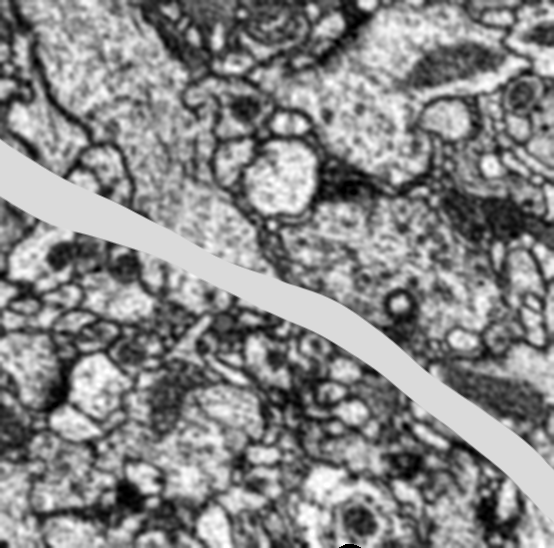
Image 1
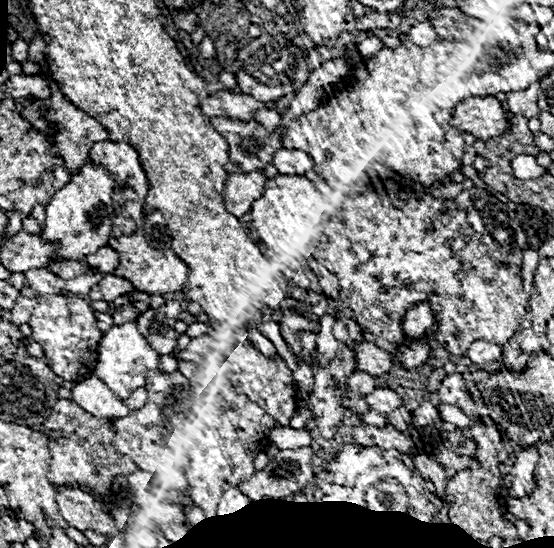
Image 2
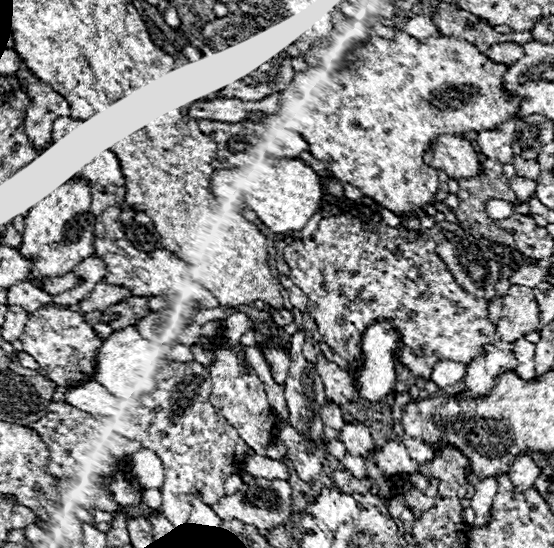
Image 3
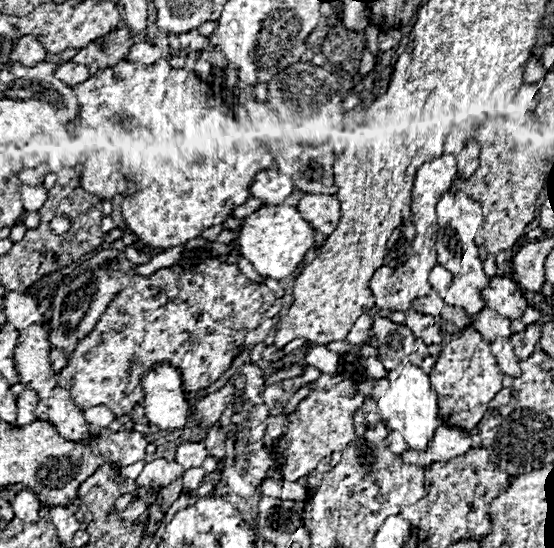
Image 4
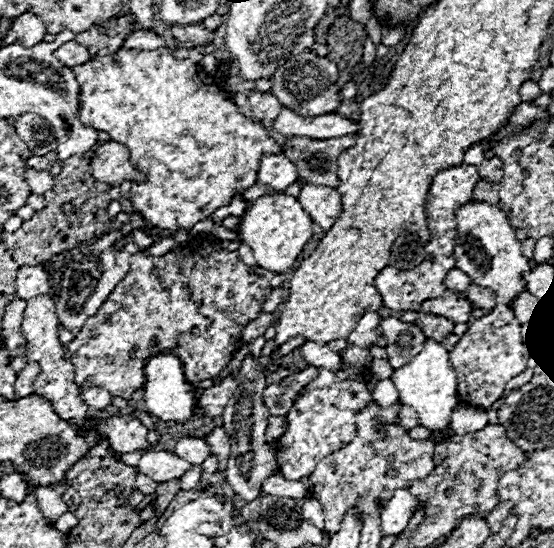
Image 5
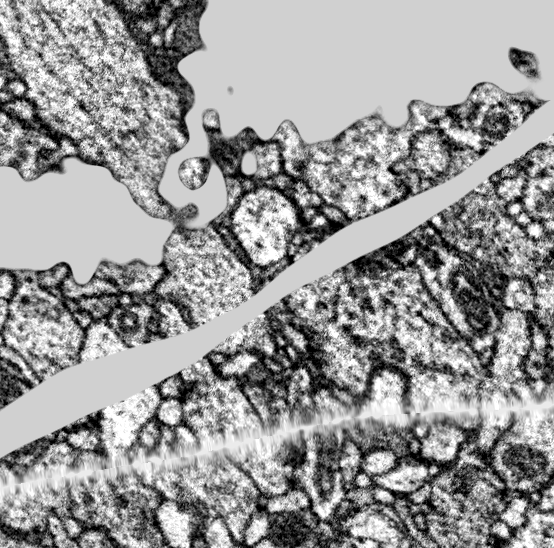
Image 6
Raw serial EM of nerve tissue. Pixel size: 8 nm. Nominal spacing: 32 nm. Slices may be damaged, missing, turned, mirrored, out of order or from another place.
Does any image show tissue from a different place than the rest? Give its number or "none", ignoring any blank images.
none

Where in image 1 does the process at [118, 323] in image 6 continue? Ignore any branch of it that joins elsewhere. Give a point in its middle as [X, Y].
[130, 353]

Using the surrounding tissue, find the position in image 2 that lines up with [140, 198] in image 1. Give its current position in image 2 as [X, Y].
[158, 196]

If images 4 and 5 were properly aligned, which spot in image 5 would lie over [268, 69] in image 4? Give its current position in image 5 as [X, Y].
[272, 59]

